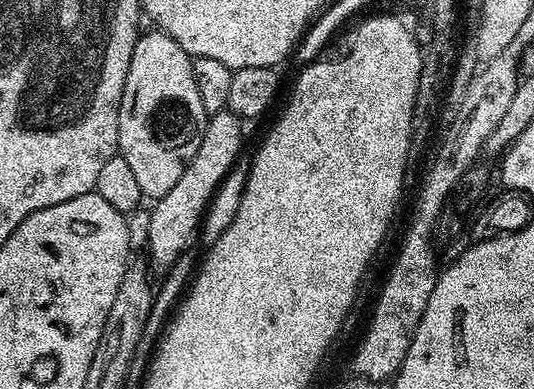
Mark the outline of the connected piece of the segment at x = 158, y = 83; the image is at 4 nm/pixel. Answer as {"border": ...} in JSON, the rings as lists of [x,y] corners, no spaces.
{"border":[[[158,30],[144,31],[133,46],[133,58],[129,62],[129,74],[125,78],[125,90],[119,103],[119,150],[118,155],[129,162],[144,197],[158,198],[169,194],[177,178],[189,166],[201,138],[205,138],[205,126],[209,114],[201,103],[201,94],[197,91],[197,82],[193,82],[192,57],[188,56],[169,34]]]}

